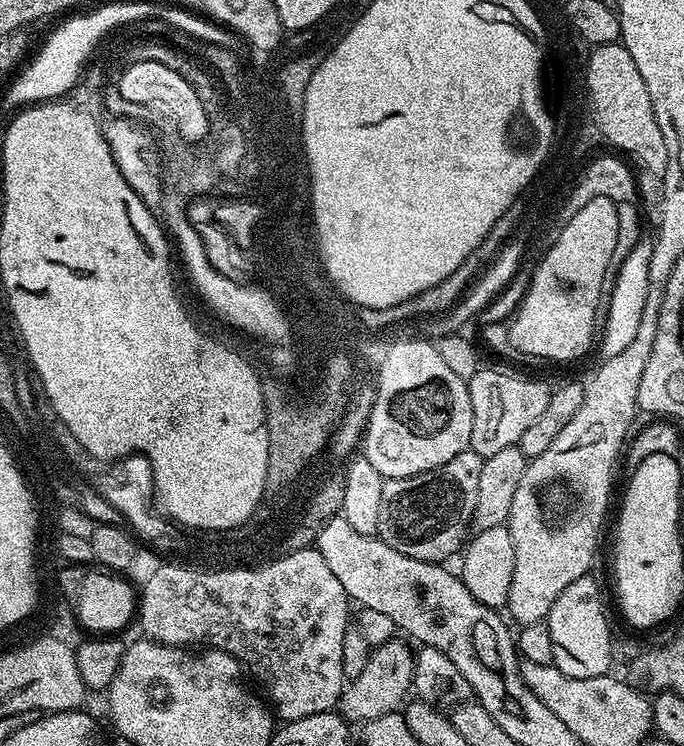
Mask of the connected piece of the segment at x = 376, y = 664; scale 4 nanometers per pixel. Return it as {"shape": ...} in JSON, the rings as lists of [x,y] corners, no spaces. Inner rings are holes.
{"shape":[[[393,638],[385,644],[375,645],[369,651],[368,661],[362,674],[358,674],[358,678],[351,680],[341,692],[338,701],[340,715],[353,725],[363,726],[374,718],[382,718],[382,714],[397,711],[409,699],[412,675],[415,672],[416,658],[413,649],[408,649],[400,638]]]}

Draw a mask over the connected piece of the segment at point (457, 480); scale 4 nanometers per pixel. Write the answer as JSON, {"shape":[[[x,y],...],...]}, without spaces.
{"shape":[[[469,450],[460,452],[450,458],[450,462],[429,472],[385,479],[376,527],[379,539],[394,546],[398,554],[419,560],[444,562],[447,556],[454,555],[456,551],[457,555],[465,539],[464,531],[467,533],[472,523],[474,502],[478,502],[478,478],[483,465],[484,457]]]}

